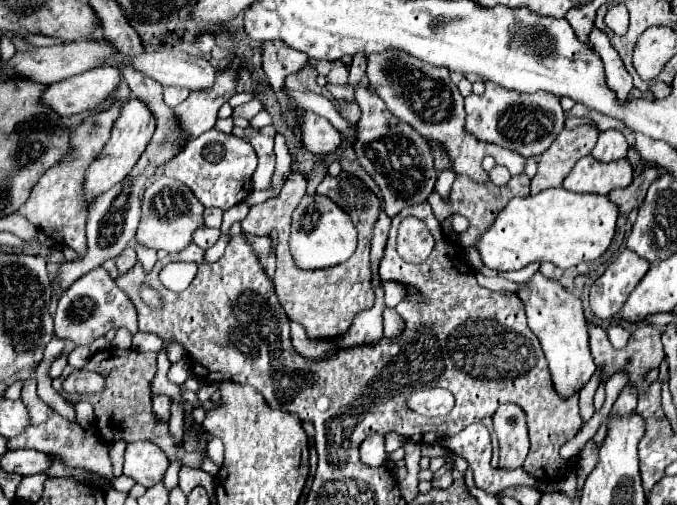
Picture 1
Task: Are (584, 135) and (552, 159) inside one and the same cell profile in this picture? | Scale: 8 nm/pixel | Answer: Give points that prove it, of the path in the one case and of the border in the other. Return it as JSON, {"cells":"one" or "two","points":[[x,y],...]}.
{"cells":"one","points":[[568,153]]}

